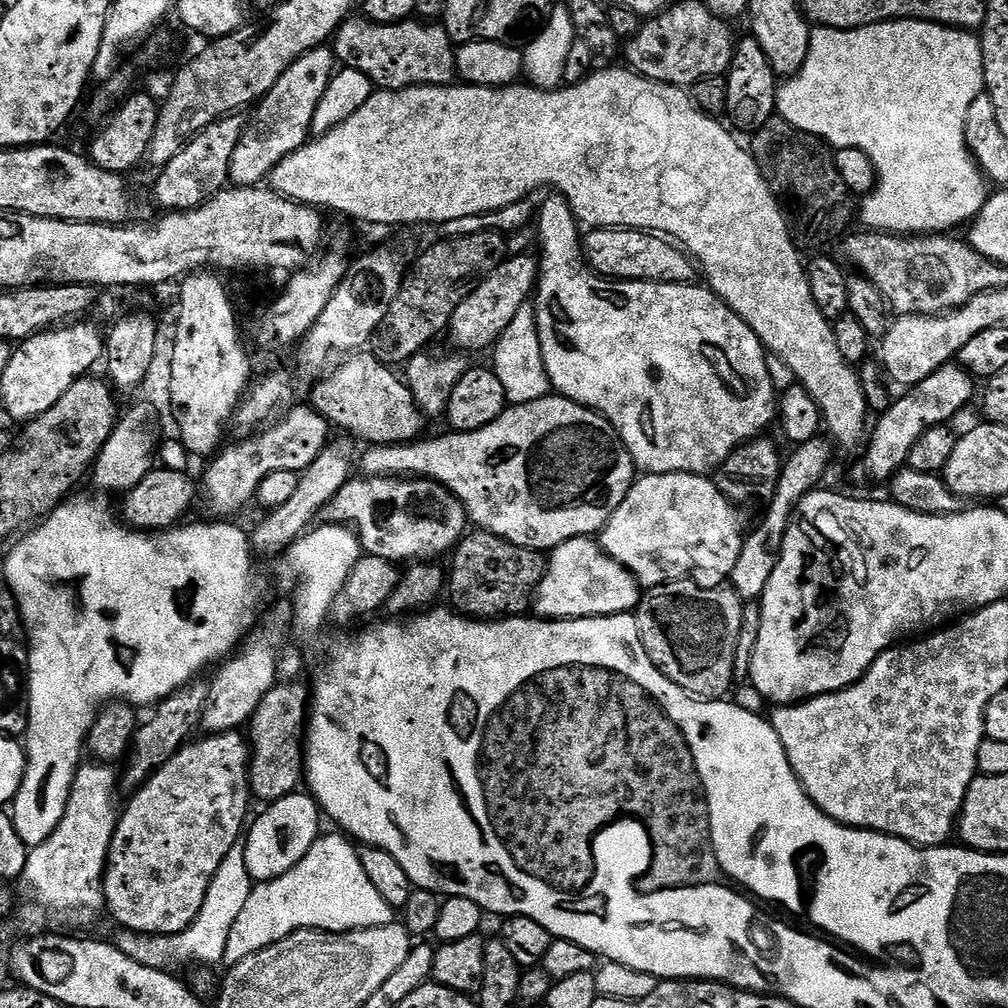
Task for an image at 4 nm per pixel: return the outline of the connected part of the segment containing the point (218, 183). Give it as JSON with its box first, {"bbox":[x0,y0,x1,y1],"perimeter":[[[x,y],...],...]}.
{"bbox":[156,114,245,212],"perimeter":[[[240,114],[224,116],[221,120],[215,120],[210,126],[206,126],[165,168],[159,169],[156,180],[156,200],[168,212],[188,212],[191,208],[201,208],[211,196],[217,196],[226,187],[226,177],[230,158],[234,158],[234,150],[238,150],[238,142],[244,133],[245,117]]]}

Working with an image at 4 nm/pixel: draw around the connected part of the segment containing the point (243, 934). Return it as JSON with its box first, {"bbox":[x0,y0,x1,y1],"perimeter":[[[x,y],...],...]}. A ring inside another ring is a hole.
{"bbox":[223,835,394,965],"perimeter":[[[336,835],[340,836],[317,836],[298,866],[253,887],[246,906],[231,927],[223,958],[225,965],[242,962],[242,958],[250,958],[250,954],[282,942],[292,932],[352,932],[355,928],[377,928],[393,923],[394,909],[374,890],[370,878],[366,878],[353,841],[347,835]]]}

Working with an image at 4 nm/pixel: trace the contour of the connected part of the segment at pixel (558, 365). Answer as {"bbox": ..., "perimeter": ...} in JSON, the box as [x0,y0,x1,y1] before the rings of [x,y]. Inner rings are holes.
{"bbox":[534,194,778,476],"perimeter":[[[548,194],[544,200],[544,205],[539,205],[538,208],[538,227],[539,227],[539,241],[538,241],[538,283],[534,289],[534,307],[536,309],[536,317],[538,318],[538,338],[542,346],[542,358],[546,366],[546,374],[548,375],[548,383],[559,395],[564,396],[568,400],[578,402],[584,408],[590,408],[593,412],[598,412],[609,420],[614,426],[614,430],[619,432],[620,441],[626,446],[626,450],[632,456],[632,461],[636,463],[637,469],[641,473],[651,474],[657,476],[658,474],[670,474],[671,472],[689,472],[695,476],[708,476],[715,473],[717,468],[721,468],[726,462],[726,458],[730,458],[730,454],[735,452],[742,444],[748,443],[750,440],[763,437],[764,432],[768,427],[773,427],[774,421],[778,416],[778,393],[774,386],[771,385],[769,371],[767,369],[767,355],[766,349],[761,344],[758,334],[754,334],[754,330],[750,330],[750,326],[746,326],[746,322],[742,322],[742,318],[738,318],[738,314],[734,314],[734,310],[730,310],[730,306],[726,302],[722,302],[717,296],[712,293],[712,289],[707,286],[701,286],[699,283],[693,282],[690,284],[659,284],[658,282],[646,282],[645,280],[625,280],[623,282],[618,280],[609,280],[603,276],[593,272],[588,267],[588,262],[584,258],[584,245],[582,243],[582,232],[578,227],[578,221],[574,213],[570,210],[570,206],[566,202],[564,196],[559,194]]]}

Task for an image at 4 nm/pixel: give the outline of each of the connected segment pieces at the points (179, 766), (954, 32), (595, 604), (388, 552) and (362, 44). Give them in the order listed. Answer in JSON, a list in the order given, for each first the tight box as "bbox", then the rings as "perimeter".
[{"bbox":[104,732,250,937],"perimeter":[[[223,732],[220,736],[205,735],[203,739],[196,738],[185,743],[184,747],[174,754],[174,758],[170,758],[164,765],[157,768],[148,777],[148,781],[133,795],[136,797],[129,802],[128,809],[125,812],[123,809],[122,815],[117,819],[116,833],[108,851],[108,866],[104,870],[104,902],[107,915],[112,915],[121,924],[119,926],[121,929],[152,937],[172,936],[184,932],[198,918],[214,874],[217,873],[222,860],[226,858],[226,854],[229,853],[235,839],[238,838],[240,833],[244,832],[243,819],[250,813],[250,806],[248,806],[248,800],[250,801],[248,786],[250,745],[240,732]]]},{"bbox":[776,20,990,234],"perimeter":[[[887,20],[884,24],[871,24],[858,30],[834,30],[833,28],[812,28],[810,54],[806,54],[806,66],[798,70],[794,77],[785,79],[776,93],[776,110],[779,119],[790,122],[798,130],[820,137],[833,149],[857,148],[876,171],[876,186],[863,197],[864,205],[859,205],[858,216],[864,219],[863,227],[873,232],[889,234],[944,234],[956,230],[959,224],[972,222],[982,210],[990,195],[990,184],[976,164],[966,142],[966,114],[974,98],[985,91],[984,59],[980,36],[962,28],[947,28],[941,24],[931,24],[925,20]]]},{"bbox":[534,536,641,620],"perimeter":[[[579,536],[551,549],[544,577],[534,597],[534,612],[546,620],[581,620],[584,616],[631,613],[640,603],[641,585],[617,560],[604,553],[595,539]]]},{"bbox":[322,476,470,562],"perimeter":[[[364,476],[356,479],[350,478],[344,483],[342,490],[324,508],[322,516],[327,523],[351,526],[360,540],[361,549],[369,556],[393,562],[432,562],[437,559],[435,556],[447,557],[469,531],[470,521],[464,504],[435,480],[398,476]]]},{"bbox":[334,18,457,89],"perimeter":[[[367,18],[356,19],[345,20],[336,31],[334,37],[336,59],[343,67],[353,68],[362,74],[366,74],[366,78],[370,78],[377,89],[443,88],[451,85],[457,79],[454,41],[450,38],[448,31],[439,23],[427,24],[413,18],[397,24],[375,24],[373,20]]]}]

